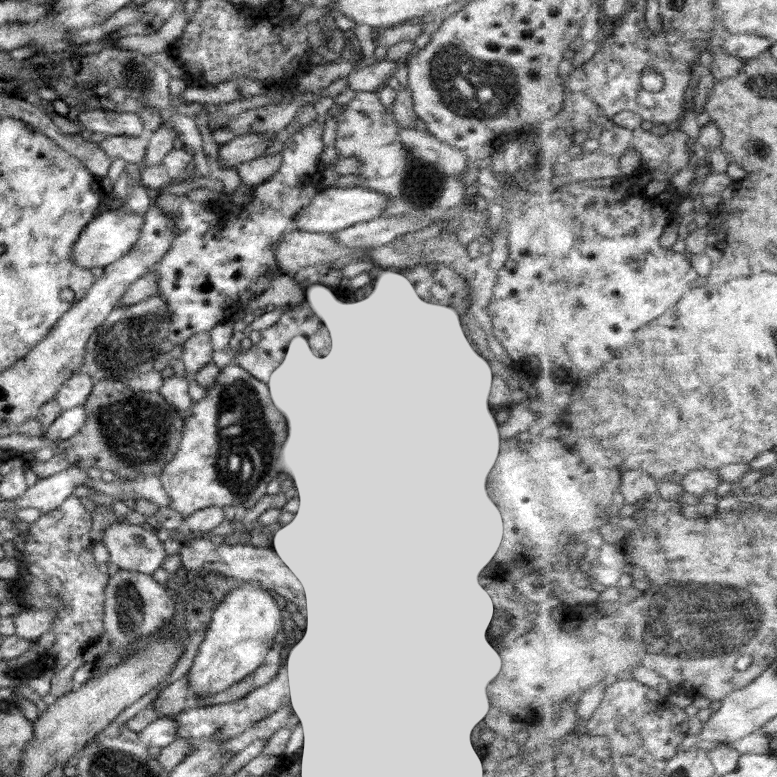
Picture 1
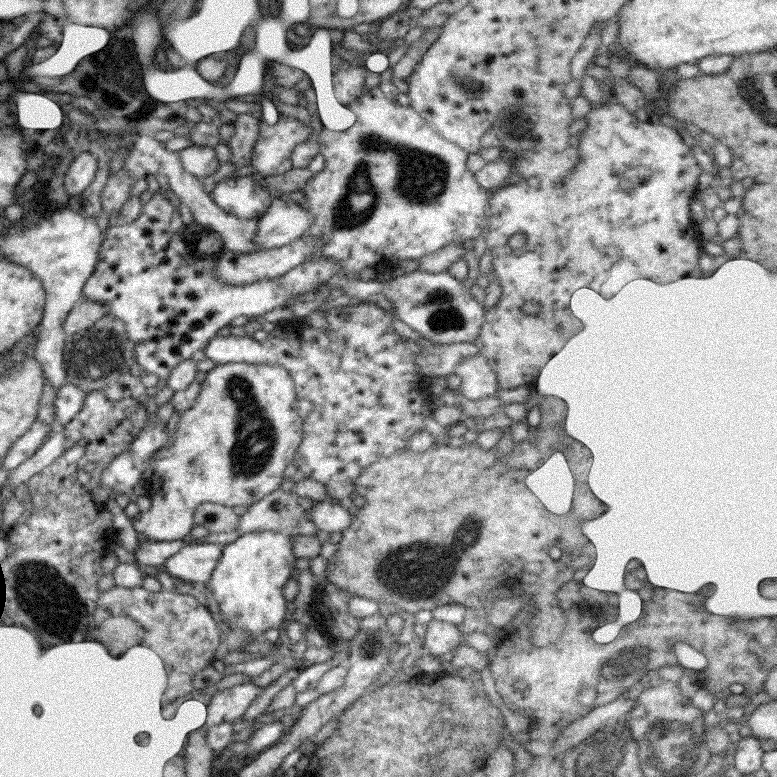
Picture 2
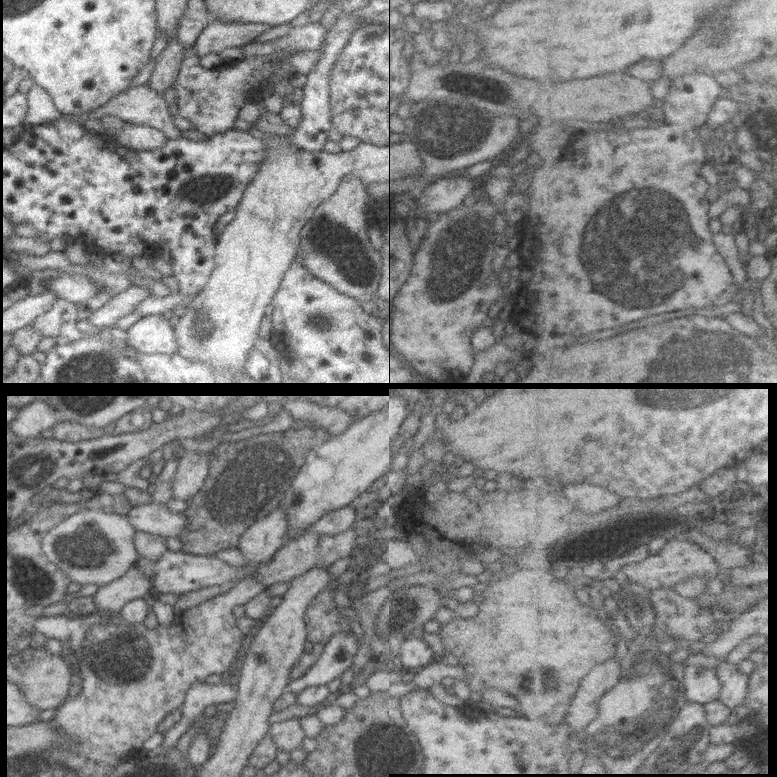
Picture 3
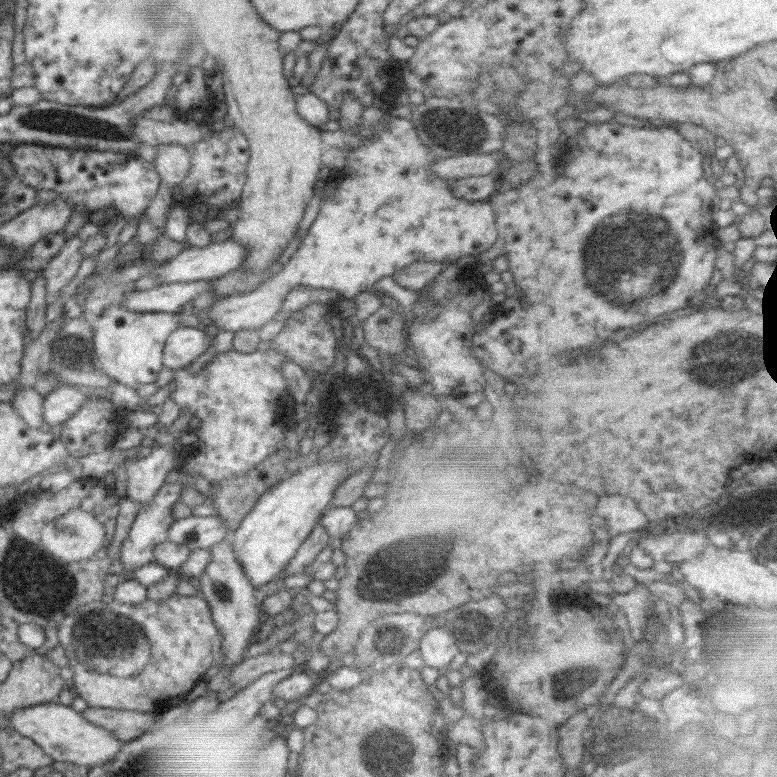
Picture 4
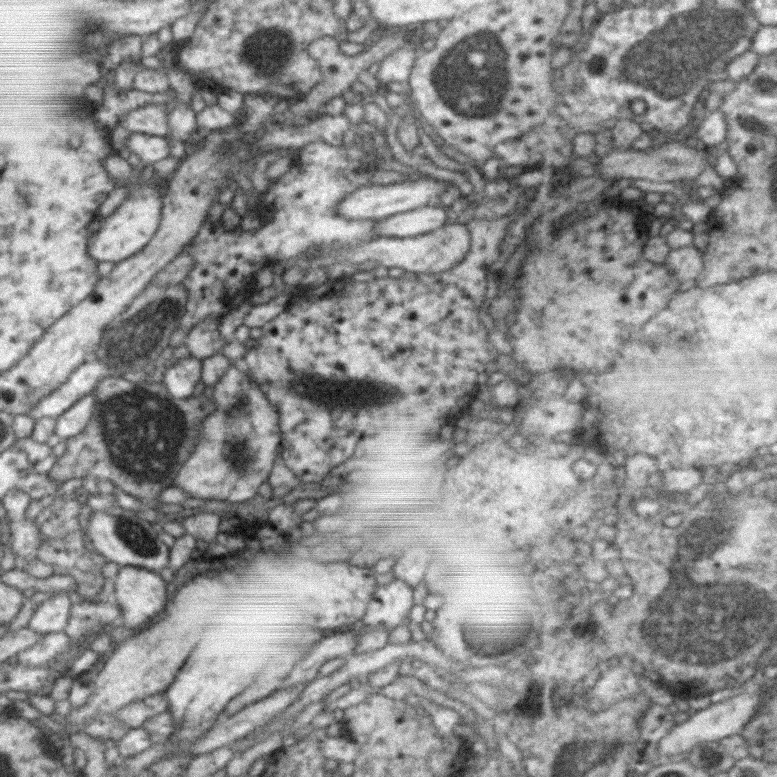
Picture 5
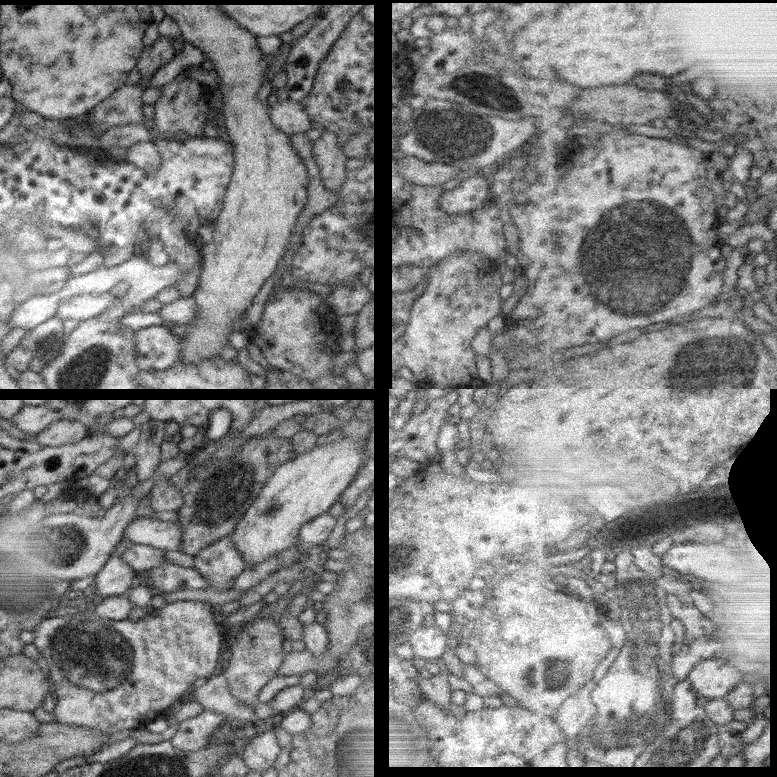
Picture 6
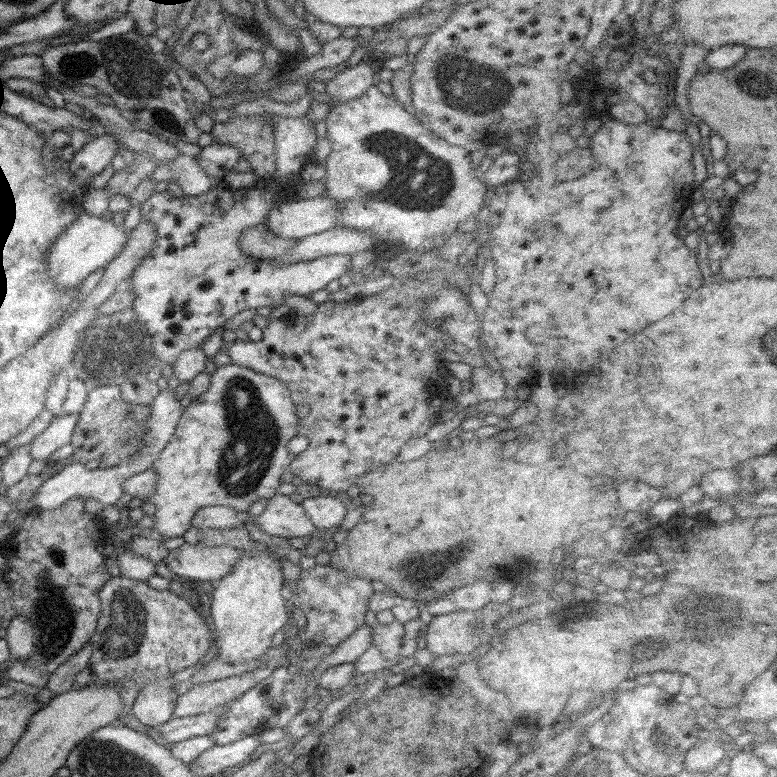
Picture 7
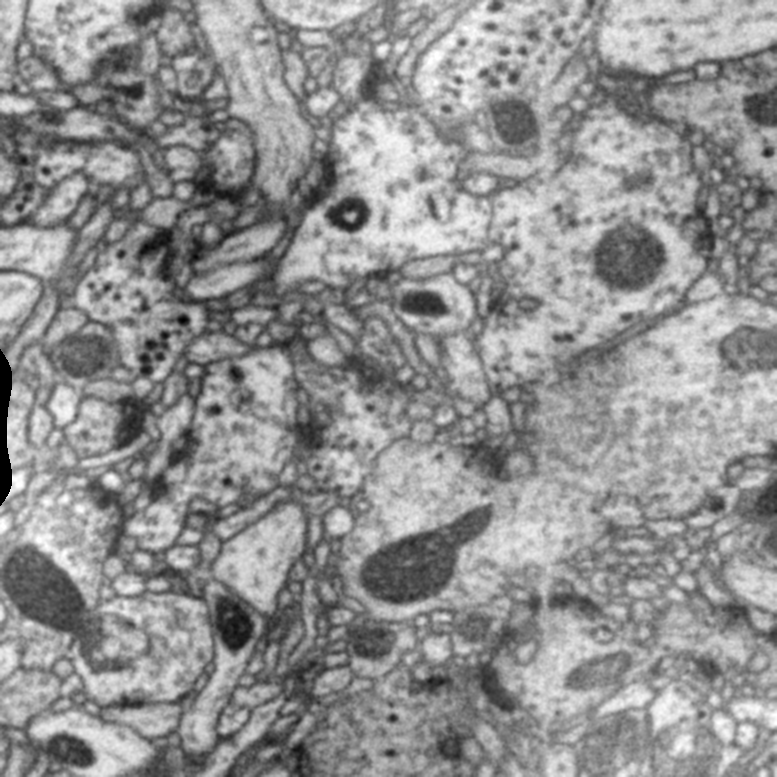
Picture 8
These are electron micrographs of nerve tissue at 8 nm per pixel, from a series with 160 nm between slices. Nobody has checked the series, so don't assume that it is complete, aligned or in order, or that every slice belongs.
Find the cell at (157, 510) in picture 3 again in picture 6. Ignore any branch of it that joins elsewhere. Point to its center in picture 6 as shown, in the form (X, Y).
(162, 535)

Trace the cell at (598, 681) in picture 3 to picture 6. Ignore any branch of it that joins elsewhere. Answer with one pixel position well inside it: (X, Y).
(579, 710)

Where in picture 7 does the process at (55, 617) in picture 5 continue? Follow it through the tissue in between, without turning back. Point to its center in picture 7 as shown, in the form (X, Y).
(19, 634)

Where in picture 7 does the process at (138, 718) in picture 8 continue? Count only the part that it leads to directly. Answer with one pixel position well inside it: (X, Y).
(201, 699)

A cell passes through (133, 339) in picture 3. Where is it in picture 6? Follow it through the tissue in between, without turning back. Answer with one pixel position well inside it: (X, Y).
(156, 349)

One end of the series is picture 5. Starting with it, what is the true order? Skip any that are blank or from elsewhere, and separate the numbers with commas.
5, 1, 7, 2, 8, 4, 6, 3

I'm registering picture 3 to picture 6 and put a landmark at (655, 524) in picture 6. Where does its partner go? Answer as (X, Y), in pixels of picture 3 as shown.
(652, 531)

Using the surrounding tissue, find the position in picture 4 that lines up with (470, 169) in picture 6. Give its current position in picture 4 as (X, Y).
(467, 166)

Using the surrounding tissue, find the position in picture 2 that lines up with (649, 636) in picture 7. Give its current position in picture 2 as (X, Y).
(649, 636)

